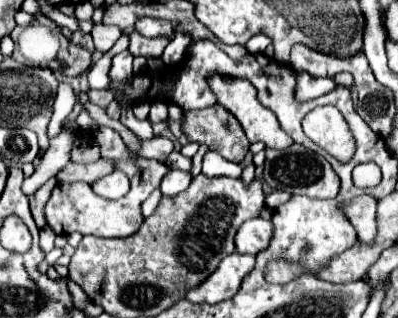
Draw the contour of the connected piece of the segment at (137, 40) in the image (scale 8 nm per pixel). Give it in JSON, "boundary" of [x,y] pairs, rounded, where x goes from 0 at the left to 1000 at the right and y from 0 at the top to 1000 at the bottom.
{"boundary":[[[344,97],[324,110],[322,154],[334,167],[334,179],[349,179],[349,173],[354,173],[354,179],[369,179],[369,186],[379,186],[379,179],[405,179],[415,142],[420,142],[420,123],[410,123],[410,116],[369,123],[369,116],[349,110]]]}

